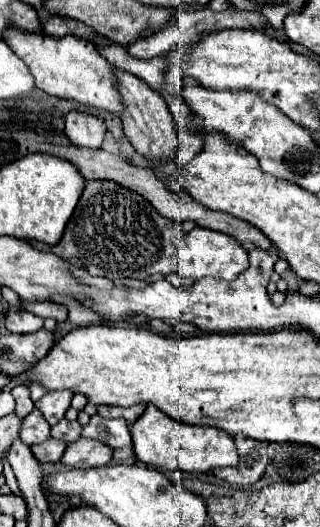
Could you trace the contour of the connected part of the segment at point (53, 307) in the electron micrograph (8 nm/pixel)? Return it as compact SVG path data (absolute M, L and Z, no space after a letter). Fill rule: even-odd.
M22 302L24 310L30 310L32 314L40 316L42 320L46 318L54 318L56 322L62 322L68 318L68 310L62 304L56 302Z

